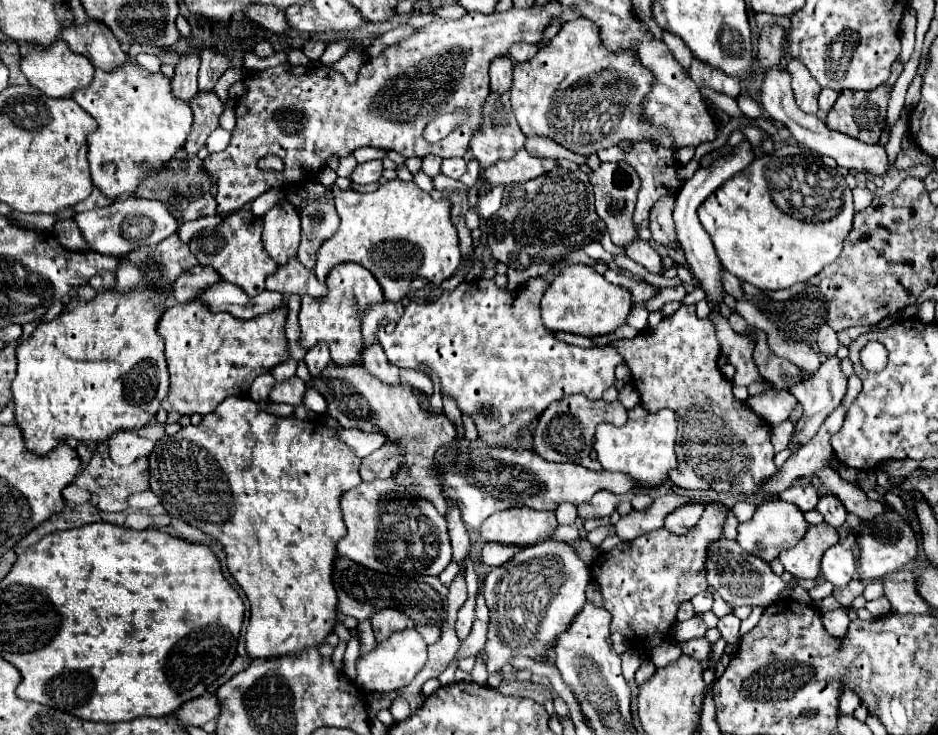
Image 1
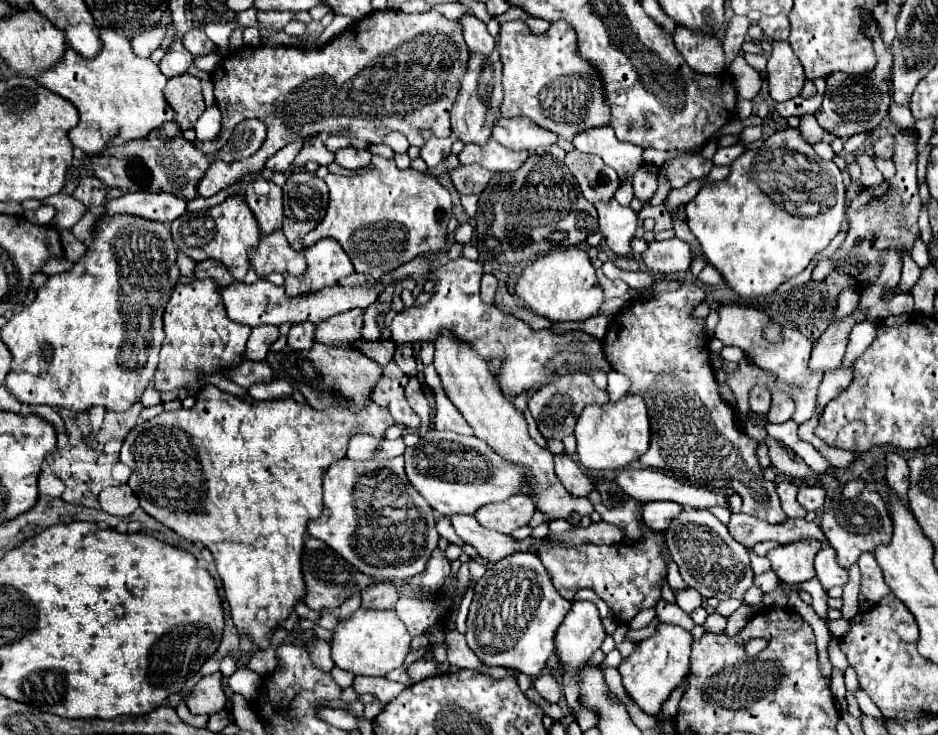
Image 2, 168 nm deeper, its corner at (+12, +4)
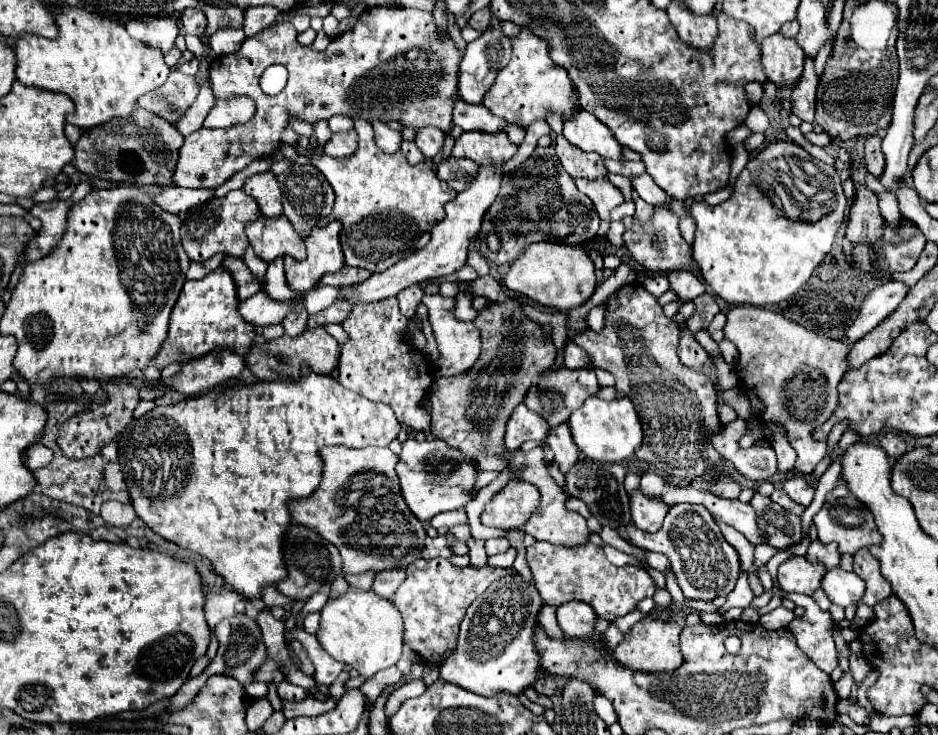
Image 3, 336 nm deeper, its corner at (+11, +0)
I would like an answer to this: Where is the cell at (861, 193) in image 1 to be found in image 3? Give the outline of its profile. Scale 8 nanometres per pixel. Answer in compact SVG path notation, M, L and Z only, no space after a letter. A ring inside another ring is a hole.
M807 59L805 61L805 71L803 71L799 83L793 87L793 93L791 93L789 101L791 101L792 113L799 115L802 121L811 124L814 124L817 83L819 83L819 77L813 69L813 61Z

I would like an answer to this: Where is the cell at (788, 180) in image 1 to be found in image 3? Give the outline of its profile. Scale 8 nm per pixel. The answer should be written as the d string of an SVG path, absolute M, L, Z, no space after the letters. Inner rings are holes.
M775 141L747 163L727 201L715 207L707 207L705 201L691 205L691 215L697 223L691 253L705 283L727 303L755 307L777 305L797 293L831 251L835 233L845 217L845 205L841 177L835 167L819 159L815 161L815 157L795 143Z

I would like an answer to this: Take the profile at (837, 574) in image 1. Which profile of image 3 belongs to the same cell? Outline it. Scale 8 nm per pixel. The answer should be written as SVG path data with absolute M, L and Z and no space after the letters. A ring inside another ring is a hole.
M841 567L827 571L821 581L821 587L827 593L827 597L831 599L831 603L835 603L843 609L847 605L861 603L861 597L865 591L863 579L857 577L853 571L845 571Z

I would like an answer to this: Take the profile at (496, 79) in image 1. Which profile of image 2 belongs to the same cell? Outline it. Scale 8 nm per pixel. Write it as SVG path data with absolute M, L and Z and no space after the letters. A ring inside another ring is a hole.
M464 17L462 25L464 25L464 39L466 39L470 53L478 51L482 55L490 55L490 51L494 51L496 41L486 31L486 25L482 21L478 21L476 17Z

